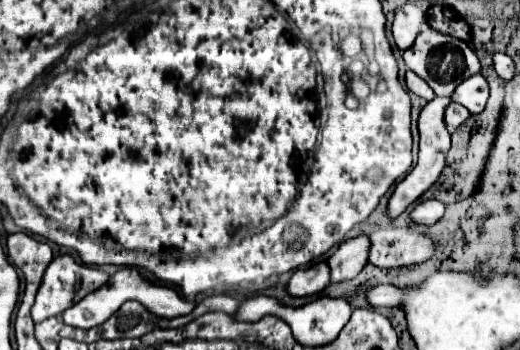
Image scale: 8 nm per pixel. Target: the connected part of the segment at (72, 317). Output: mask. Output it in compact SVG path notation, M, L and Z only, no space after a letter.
M122 269L118 273L114 273L98 291L92 291L90 295L86 295L82 301L78 301L76 305L72 305L70 309L64 311L62 319L64 323L68 323L70 327L78 327L78 329L92 329L102 325L110 315L114 315L122 303L126 301L138 301L142 303L150 313L164 317L164 319L174 319L180 315L188 315L194 309L192 301L186 301L184 297L180 297L172 287L168 285L156 285L156 283L148 283L144 281L136 269Z

